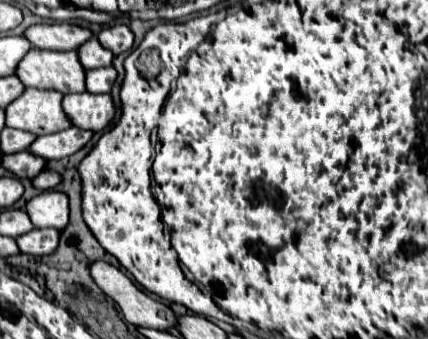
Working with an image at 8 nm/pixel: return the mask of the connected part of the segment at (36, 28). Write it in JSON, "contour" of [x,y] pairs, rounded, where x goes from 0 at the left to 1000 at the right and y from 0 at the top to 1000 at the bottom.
{"contour":[[[100,68],[100,74],[72,74],[58,91],[58,109],[91,145],[161,150],[185,145],[203,115],[217,109],[217,97],[203,80],[166,68]]]}

